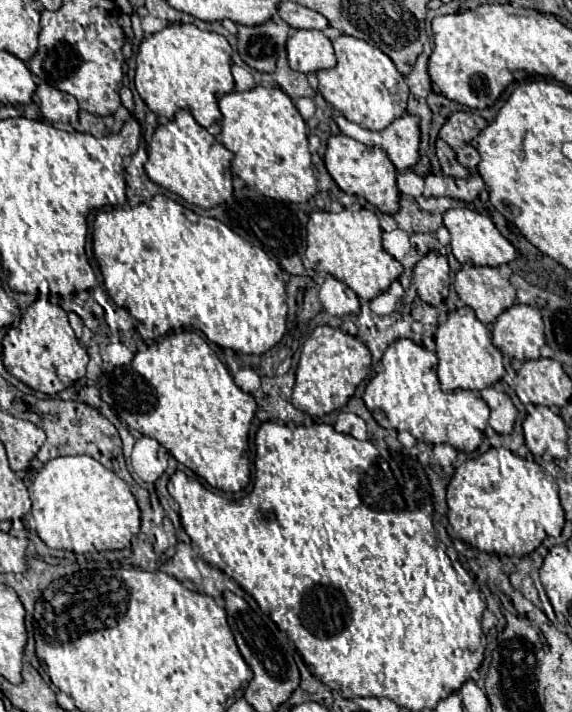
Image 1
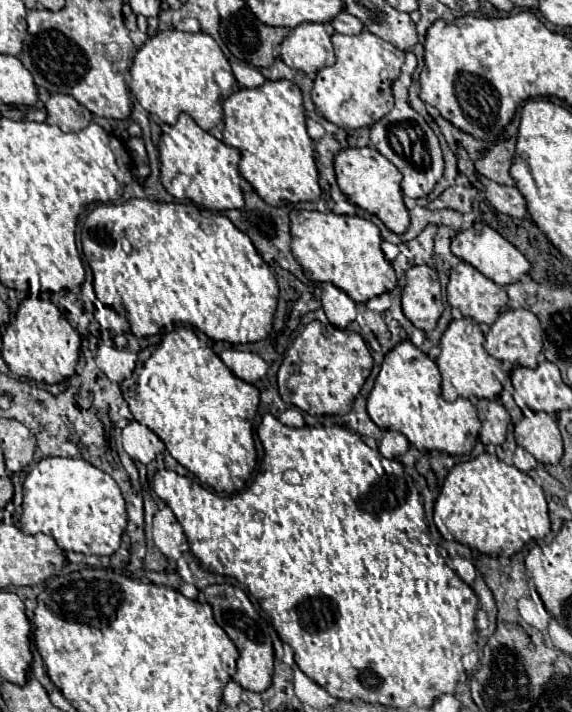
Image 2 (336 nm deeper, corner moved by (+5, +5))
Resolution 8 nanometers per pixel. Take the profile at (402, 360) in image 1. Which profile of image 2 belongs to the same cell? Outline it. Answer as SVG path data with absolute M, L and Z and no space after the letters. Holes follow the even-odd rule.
M403 340L385 354L375 386L367 398L367 412L379 428L405 434L417 450L445 450L453 456L469 454L481 428L477 410L467 398L457 398L455 402L443 400L439 380L437 364L413 342Z

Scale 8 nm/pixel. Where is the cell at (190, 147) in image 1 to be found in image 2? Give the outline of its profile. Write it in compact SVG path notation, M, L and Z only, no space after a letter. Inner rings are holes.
M181 114L177 124L171 126L169 134L161 134L161 140L159 140L159 160L161 160L161 184L163 188L175 196L177 200L191 200L195 202L197 206L203 206L207 210L213 210L213 212L221 212L221 210L231 210L231 208L243 208L243 194L241 194L241 176L239 176L239 170L237 170L237 164L239 164L239 150L223 144L221 140L217 140L215 136L211 136L209 132L201 130L195 120L189 116L189 114Z

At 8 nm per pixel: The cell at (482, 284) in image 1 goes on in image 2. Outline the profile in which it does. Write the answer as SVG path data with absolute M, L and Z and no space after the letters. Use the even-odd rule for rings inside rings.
M459 262L447 284L447 302L461 310L463 316L471 316L479 324L493 324L501 310L507 306L507 292L467 262Z

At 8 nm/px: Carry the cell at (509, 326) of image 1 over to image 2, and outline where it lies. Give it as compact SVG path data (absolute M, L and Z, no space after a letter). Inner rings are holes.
M505 310L497 322L489 328L489 332L485 334L485 350L501 360L501 362L509 362L513 366L527 366L527 368L535 368L537 366L537 356L541 352L543 346L543 330L539 324L539 318L529 312L529 310Z

